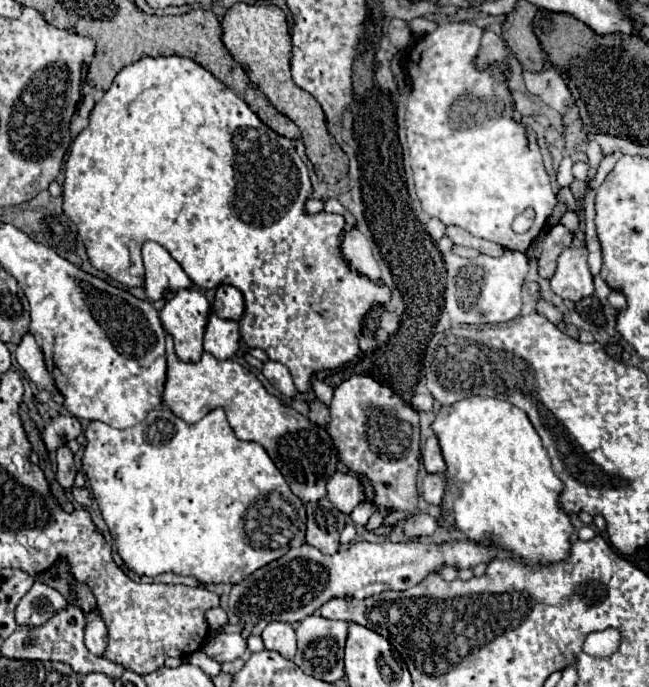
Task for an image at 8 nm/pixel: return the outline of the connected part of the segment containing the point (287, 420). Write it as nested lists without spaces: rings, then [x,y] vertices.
[[[167,334],[167,380],[163,404],[185,422],[199,422],[209,410],[223,408],[235,436],[239,440],[261,444],[289,482],[295,496],[303,502],[317,502],[325,496],[325,484],[337,470],[337,450],[333,440],[297,410],[271,396],[257,376],[245,372],[241,364],[233,360],[221,362],[209,352],[205,352],[199,362],[181,362],[173,350],[173,336]]]

